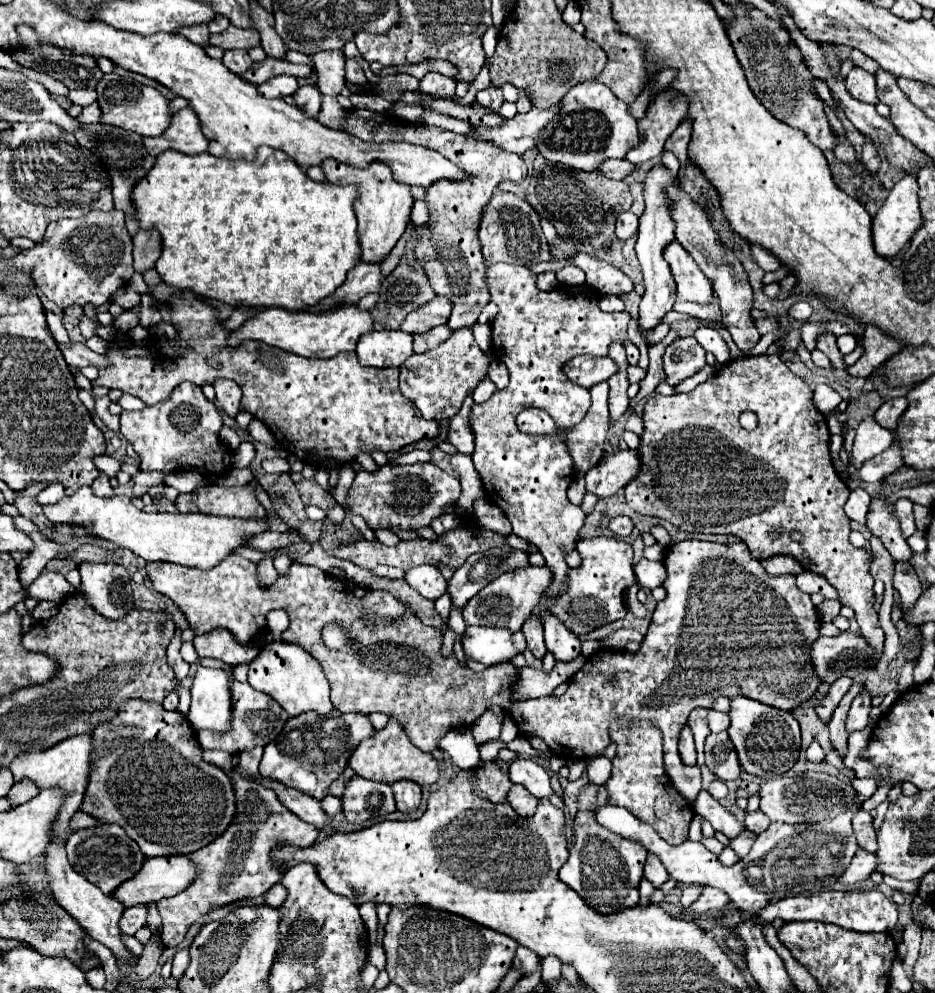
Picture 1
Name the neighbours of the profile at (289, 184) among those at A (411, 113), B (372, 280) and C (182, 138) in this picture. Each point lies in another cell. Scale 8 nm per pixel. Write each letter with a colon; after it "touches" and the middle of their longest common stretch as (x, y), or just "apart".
A: apart
B: touches (341, 284)
C: touches (182, 152)

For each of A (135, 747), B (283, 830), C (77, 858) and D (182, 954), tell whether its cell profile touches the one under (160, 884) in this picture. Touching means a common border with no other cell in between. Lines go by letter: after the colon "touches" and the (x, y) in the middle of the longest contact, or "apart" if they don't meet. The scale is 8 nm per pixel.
A: touches (178, 854)
B: touches (188, 885)
C: touches (131, 878)
D: apart

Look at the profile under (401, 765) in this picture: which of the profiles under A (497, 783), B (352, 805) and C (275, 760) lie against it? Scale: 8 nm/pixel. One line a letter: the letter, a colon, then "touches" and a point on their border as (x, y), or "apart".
A: apart
B: touches (373, 779)
C: touches (357, 745)

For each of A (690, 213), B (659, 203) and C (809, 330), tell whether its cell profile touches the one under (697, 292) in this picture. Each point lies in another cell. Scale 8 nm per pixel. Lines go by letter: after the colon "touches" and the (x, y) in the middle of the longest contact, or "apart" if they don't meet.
A: touches (698, 266)
B: touches (670, 269)
C: apart

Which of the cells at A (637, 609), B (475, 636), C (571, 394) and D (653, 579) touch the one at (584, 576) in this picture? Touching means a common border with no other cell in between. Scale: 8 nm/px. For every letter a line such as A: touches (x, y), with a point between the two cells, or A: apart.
A: touches (624, 597)
B: apart
C: touches (554, 612)
D: touches (633, 573)

